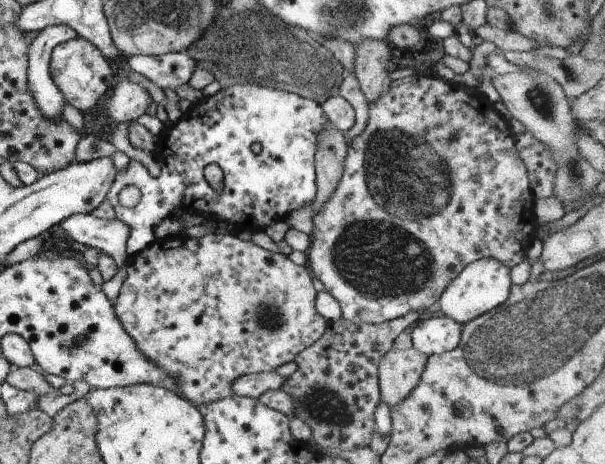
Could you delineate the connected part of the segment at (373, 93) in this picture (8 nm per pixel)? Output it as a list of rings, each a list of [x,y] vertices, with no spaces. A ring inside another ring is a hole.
[[[370,39],[355,46],[354,73],[368,106],[381,99],[393,82],[388,68],[392,56],[390,47],[389,42]]]

